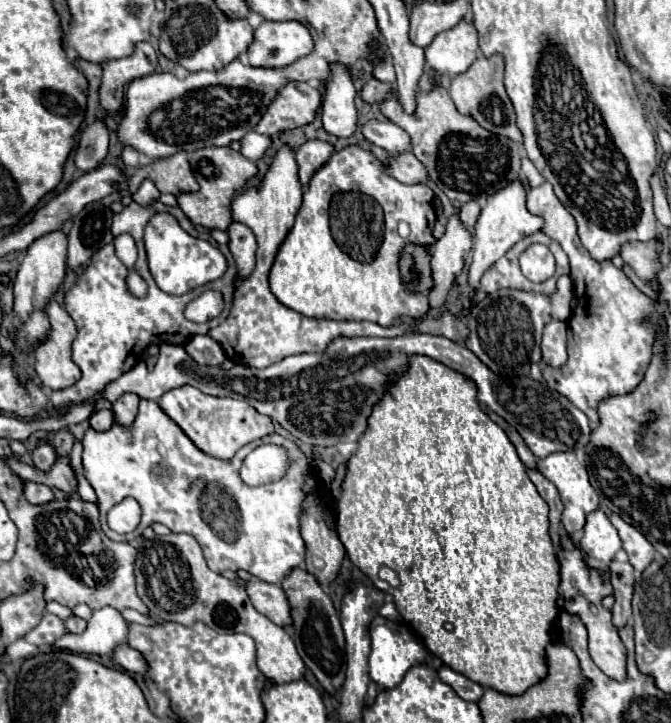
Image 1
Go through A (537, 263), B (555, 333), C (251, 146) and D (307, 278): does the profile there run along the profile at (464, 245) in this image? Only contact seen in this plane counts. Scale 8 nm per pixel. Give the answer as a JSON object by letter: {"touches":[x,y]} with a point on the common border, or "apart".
{"A":"apart","B":"apart","C":"apart","D":{"touches":[427,301]}}

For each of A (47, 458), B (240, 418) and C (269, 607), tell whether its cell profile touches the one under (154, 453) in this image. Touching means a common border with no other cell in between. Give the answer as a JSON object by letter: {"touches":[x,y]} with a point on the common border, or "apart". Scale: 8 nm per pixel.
{"A":"apart","B":{"touches":[197,446]},"C":{"touches":[265,580]}}

